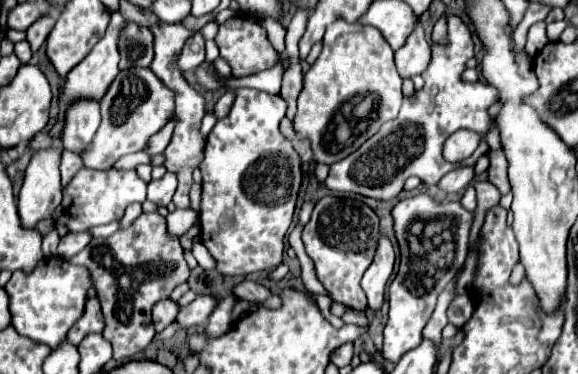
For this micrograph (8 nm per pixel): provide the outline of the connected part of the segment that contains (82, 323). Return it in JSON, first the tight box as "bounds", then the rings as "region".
{"bounds":[68,297,106,345],"region":[[[96,297],[88,299],[86,303],[86,311],[82,315],[82,319],[78,321],[78,325],[74,325],[68,333],[68,341],[72,345],[78,345],[86,335],[90,333],[102,333],[106,321],[102,317],[102,309],[100,309],[100,301]]]}

